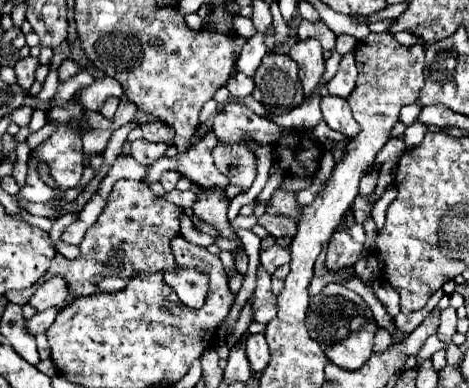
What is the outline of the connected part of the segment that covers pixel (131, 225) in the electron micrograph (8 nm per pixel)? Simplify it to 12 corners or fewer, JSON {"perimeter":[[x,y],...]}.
{"perimeter":[[117,180],[79,244],[41,282],[81,298],[163,270],[201,308],[209,278],[179,268],[171,240],[183,208],[145,182]]}

